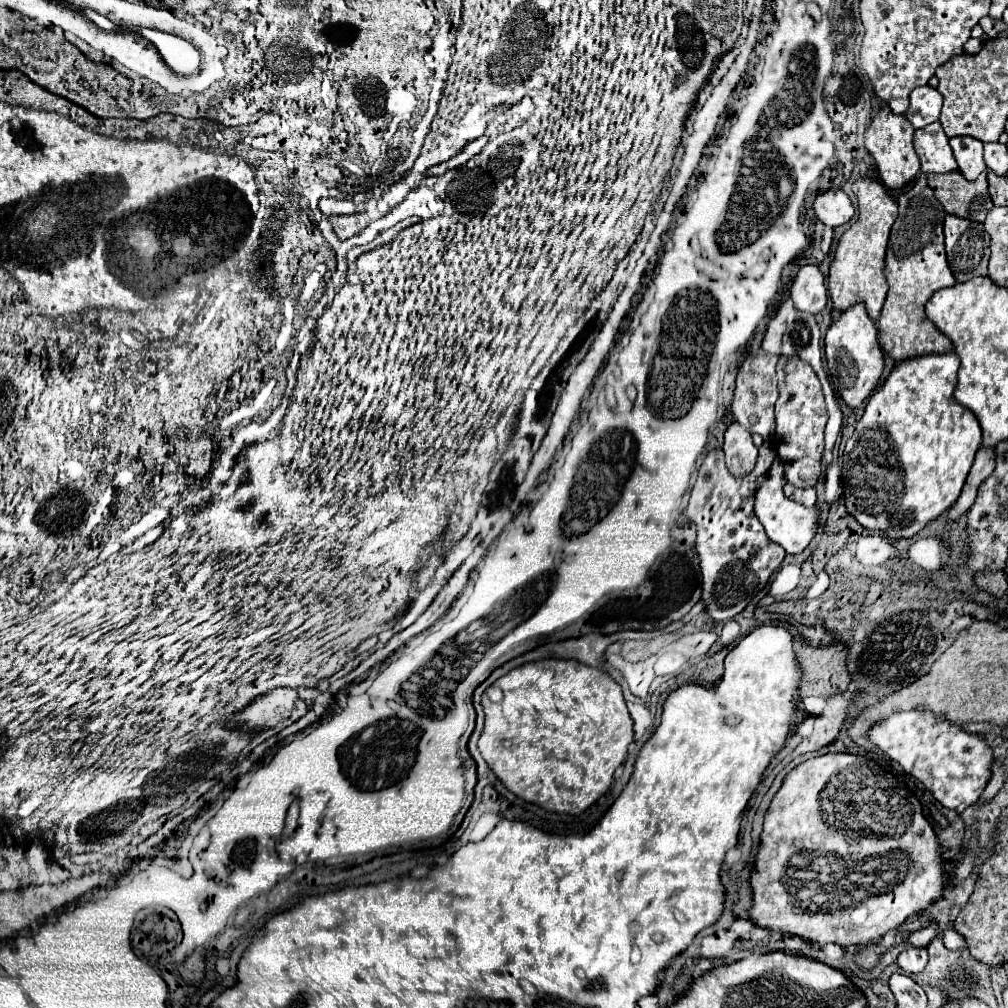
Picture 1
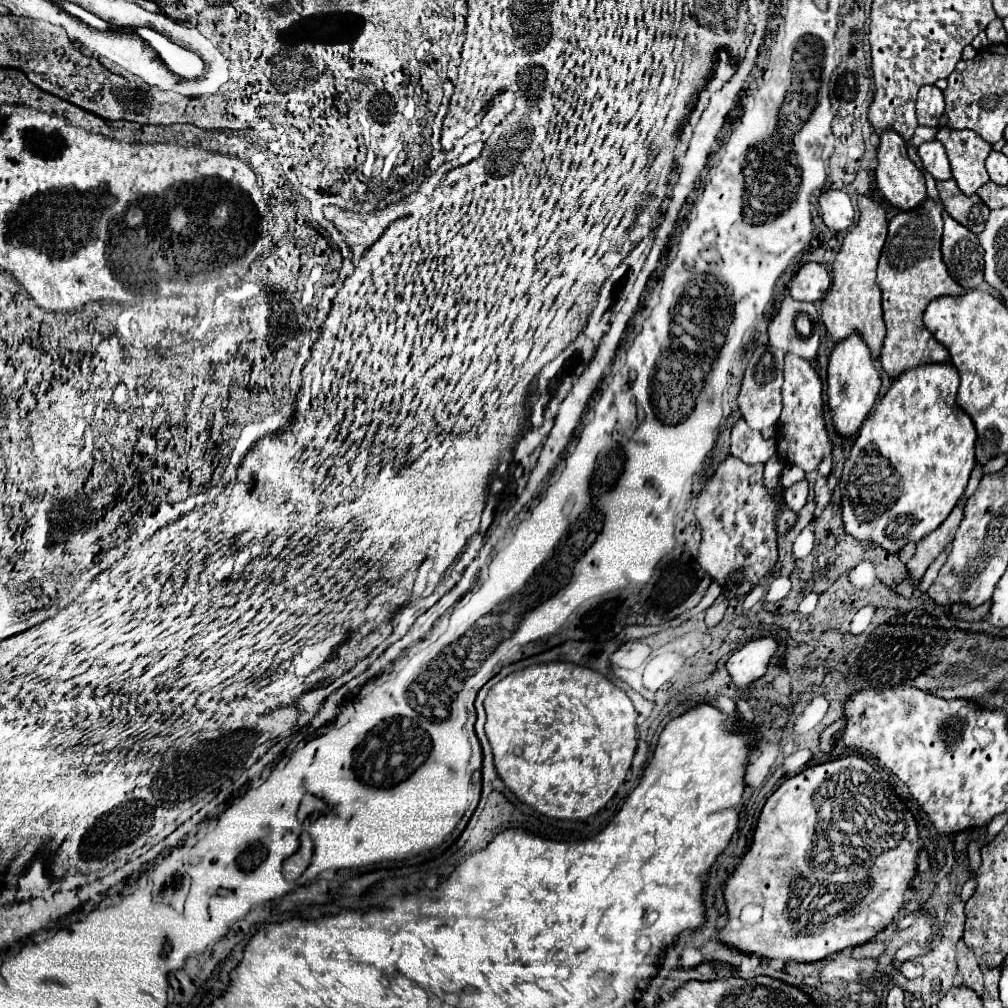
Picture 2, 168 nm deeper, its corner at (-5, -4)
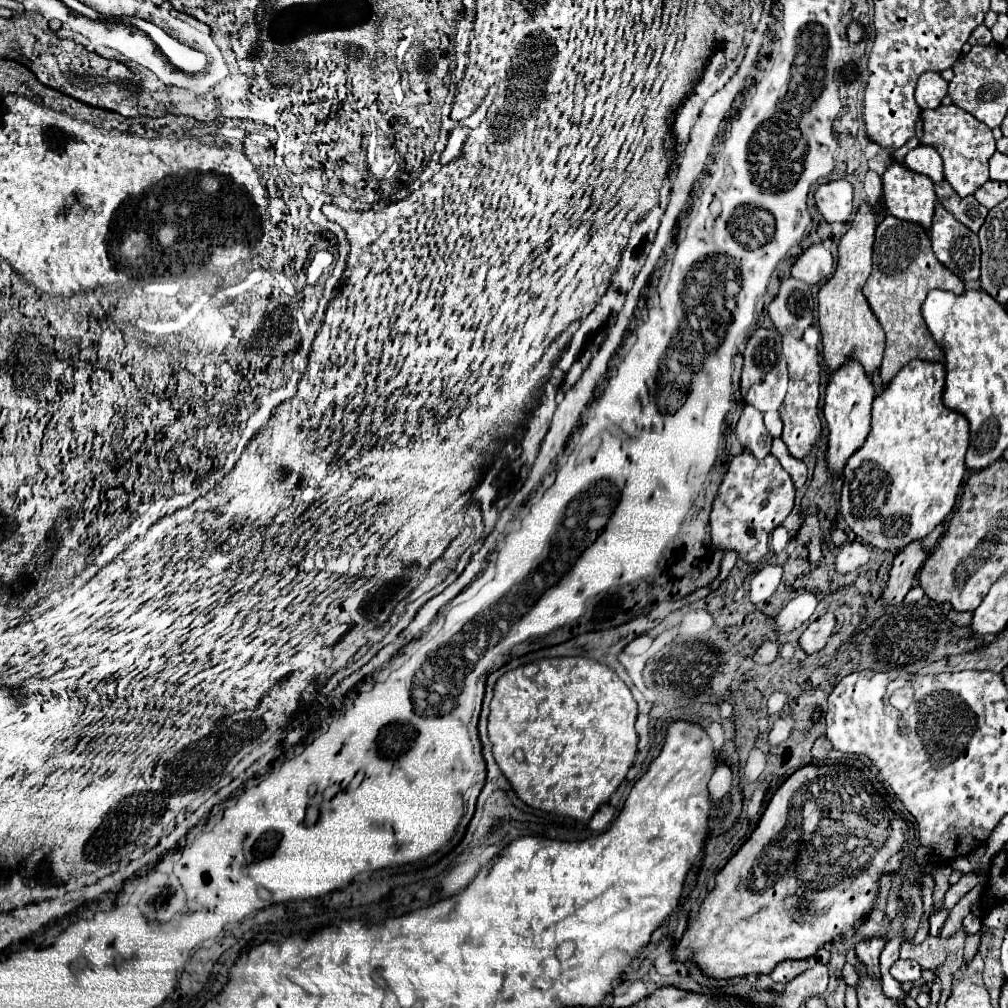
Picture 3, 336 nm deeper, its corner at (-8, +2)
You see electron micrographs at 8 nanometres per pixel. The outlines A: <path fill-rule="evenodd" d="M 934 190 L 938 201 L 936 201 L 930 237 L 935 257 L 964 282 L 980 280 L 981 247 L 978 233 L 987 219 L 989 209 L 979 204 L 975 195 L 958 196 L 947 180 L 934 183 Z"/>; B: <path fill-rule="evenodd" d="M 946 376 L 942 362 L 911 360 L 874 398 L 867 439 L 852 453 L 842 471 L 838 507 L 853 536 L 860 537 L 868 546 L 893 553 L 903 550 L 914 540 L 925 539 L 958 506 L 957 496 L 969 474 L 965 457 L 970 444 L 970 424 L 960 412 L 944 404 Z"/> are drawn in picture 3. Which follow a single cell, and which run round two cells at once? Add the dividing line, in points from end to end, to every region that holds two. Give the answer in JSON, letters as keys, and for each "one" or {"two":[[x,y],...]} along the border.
{"A":{"two":[[937,201],[956,219],[977,234]]},"B":"one"}

